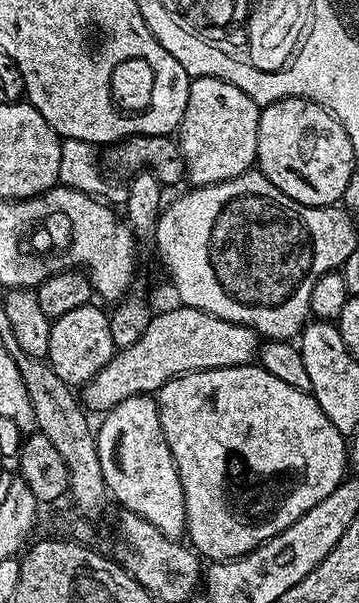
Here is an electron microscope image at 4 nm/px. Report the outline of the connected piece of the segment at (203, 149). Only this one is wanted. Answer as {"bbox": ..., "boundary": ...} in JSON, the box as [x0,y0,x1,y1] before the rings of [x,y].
{"bbox":[177,77,260,186],"boundary":[[[197,77],[189,87],[189,103],[185,107],[183,121],[177,130],[179,146],[183,148],[183,158],[187,164],[186,180],[192,186],[216,185],[234,177],[240,177],[256,164],[257,127],[259,126],[260,106],[253,103],[245,91],[233,87],[233,83],[225,83],[225,79]]]}

